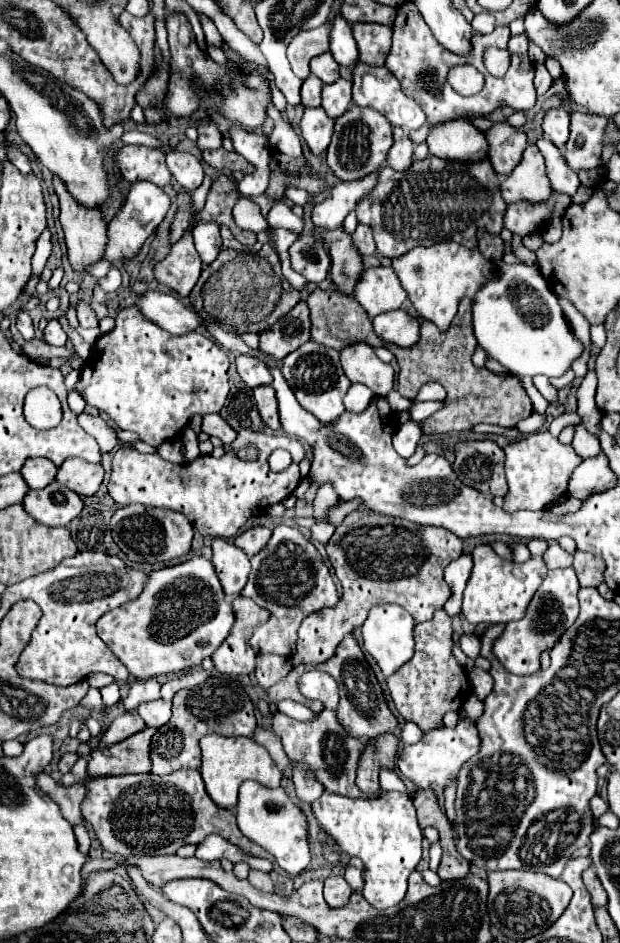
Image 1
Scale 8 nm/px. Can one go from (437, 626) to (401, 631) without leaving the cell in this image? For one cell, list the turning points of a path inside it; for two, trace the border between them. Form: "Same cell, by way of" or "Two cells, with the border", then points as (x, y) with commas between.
Two cells, with the border (387, 678), (400, 669), (402, 665), (408, 663), (414, 656), (415, 639), (413, 630), (415, 624)

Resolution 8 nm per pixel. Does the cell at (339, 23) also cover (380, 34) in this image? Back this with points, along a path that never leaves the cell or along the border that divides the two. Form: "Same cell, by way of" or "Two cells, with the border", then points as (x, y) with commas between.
Two cells, with the border (351, 24), (352, 33), (353, 36), (355, 36), (355, 40), (358, 46), (359, 62)

